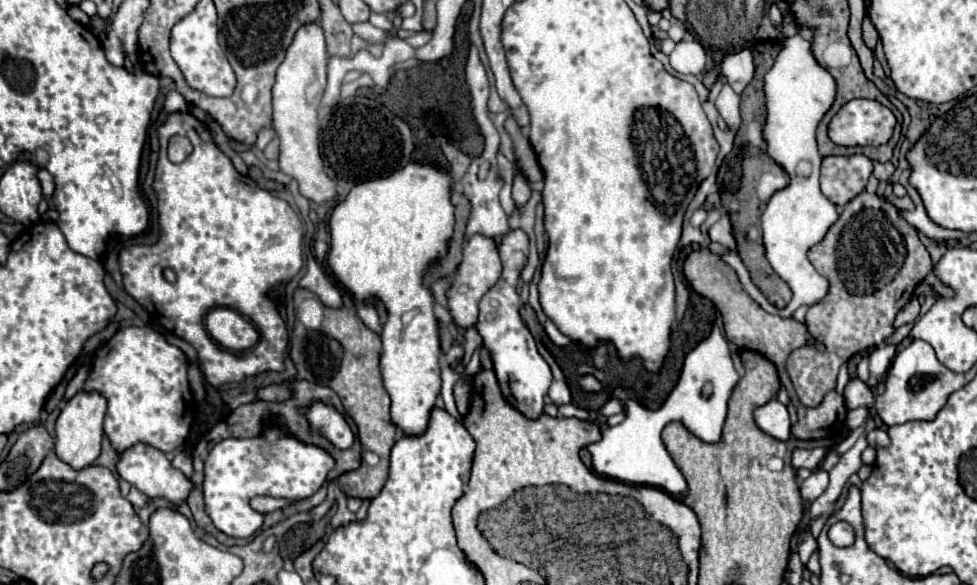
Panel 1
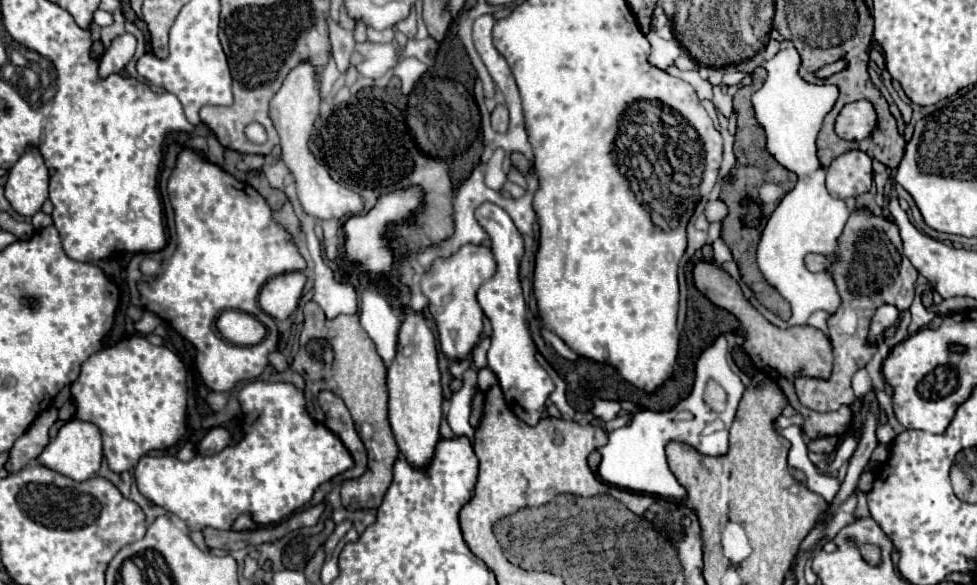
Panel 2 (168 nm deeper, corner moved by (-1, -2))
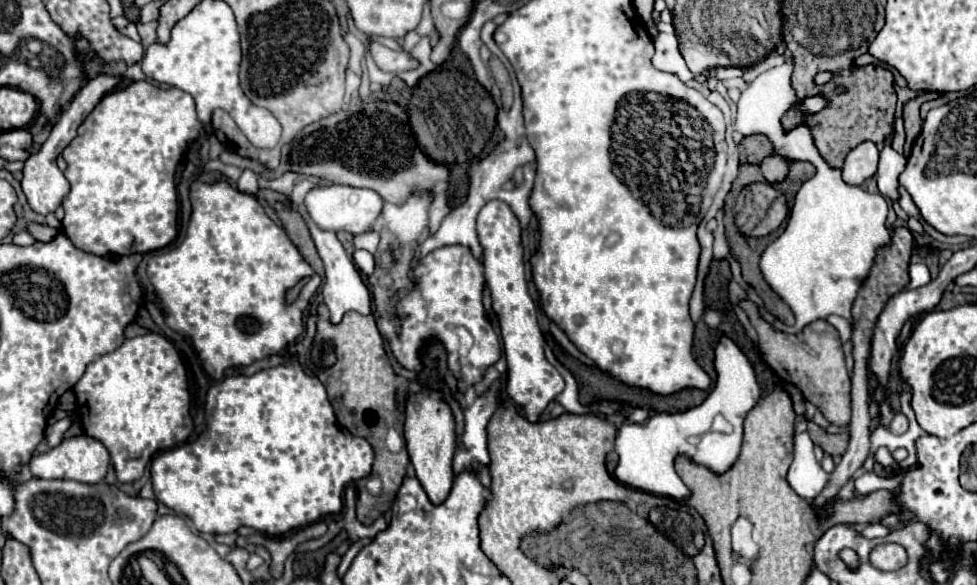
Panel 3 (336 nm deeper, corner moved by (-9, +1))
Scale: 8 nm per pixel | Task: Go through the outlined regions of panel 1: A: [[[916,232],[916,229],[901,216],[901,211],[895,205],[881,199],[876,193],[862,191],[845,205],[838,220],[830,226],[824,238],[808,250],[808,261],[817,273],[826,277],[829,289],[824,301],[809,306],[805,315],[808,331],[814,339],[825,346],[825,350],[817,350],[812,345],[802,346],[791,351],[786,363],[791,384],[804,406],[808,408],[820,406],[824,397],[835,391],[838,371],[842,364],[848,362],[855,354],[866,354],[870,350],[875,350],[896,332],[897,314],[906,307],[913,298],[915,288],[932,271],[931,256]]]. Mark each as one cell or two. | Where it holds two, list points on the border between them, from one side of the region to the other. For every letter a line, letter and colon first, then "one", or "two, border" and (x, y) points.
A: one

